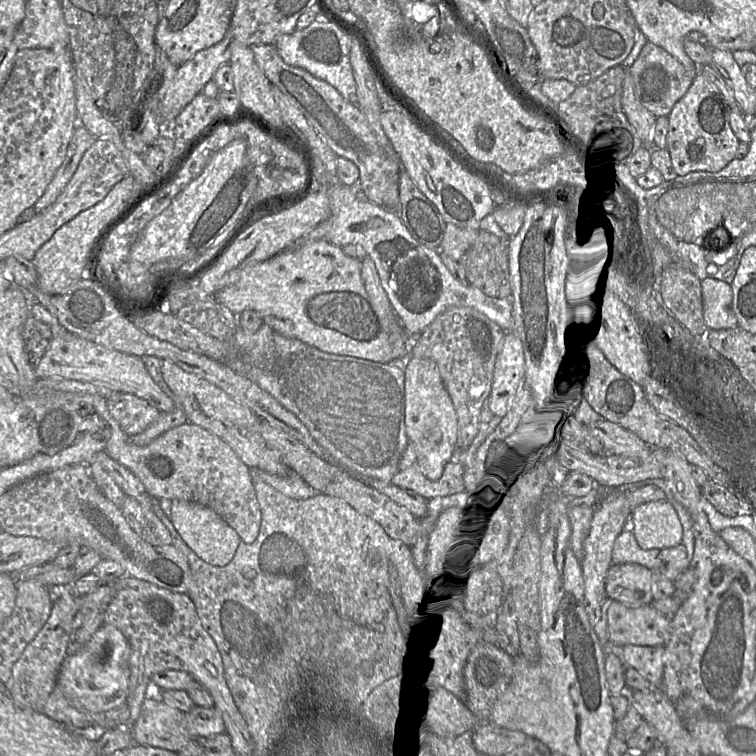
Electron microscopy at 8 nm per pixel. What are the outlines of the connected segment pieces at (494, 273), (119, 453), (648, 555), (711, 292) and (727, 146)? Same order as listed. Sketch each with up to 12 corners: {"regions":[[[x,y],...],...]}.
{"regions":[[[479,229],[460,260],[468,283],[511,294],[509,238]],[[108,410],[106,453],[152,498],[210,508],[254,542],[262,514],[250,469],[189,422],[138,446]],[[630,528],[615,539],[614,564],[638,564],[657,571],[658,549],[639,547]],[[701,281],[703,317],[711,330],[737,328],[731,285]],[[700,73],[668,115],[678,176],[716,173],[740,141],[730,107]]]}

